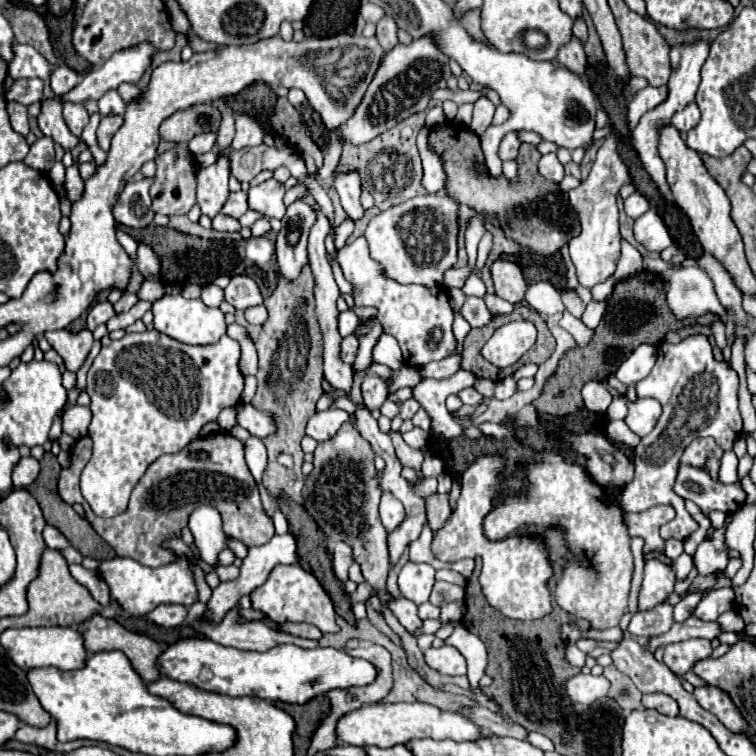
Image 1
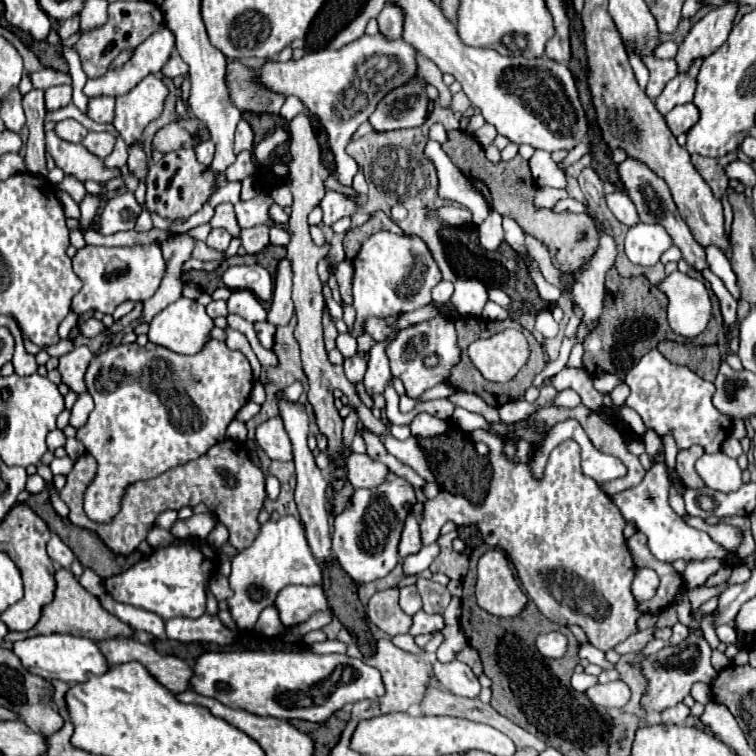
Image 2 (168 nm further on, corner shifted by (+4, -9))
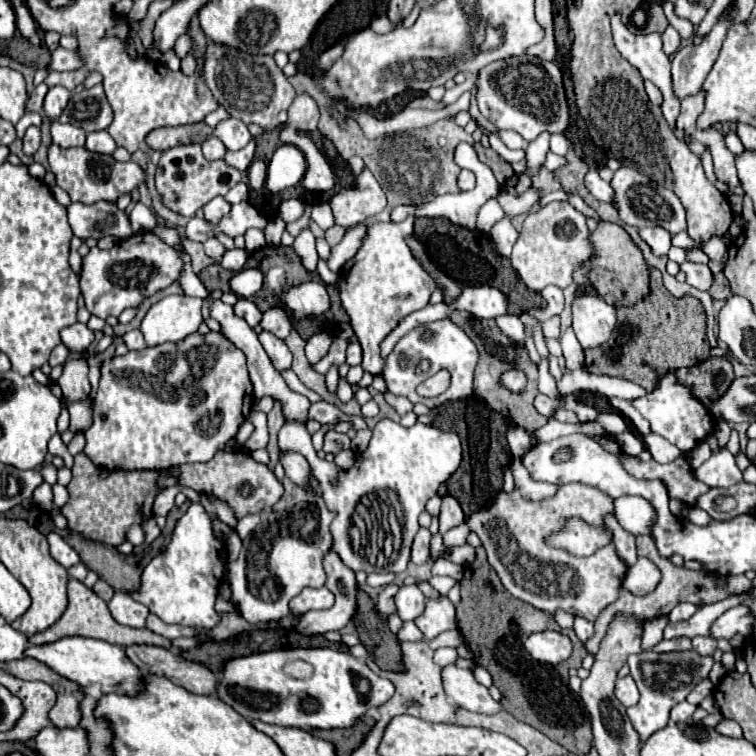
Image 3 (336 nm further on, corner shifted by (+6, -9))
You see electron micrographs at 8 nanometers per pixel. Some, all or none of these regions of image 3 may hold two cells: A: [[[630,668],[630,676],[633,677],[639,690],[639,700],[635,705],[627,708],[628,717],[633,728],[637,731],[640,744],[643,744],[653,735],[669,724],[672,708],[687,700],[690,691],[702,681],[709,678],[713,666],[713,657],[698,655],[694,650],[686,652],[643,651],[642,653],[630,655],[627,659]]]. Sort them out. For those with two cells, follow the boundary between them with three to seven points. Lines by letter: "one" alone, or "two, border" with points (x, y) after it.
A: one

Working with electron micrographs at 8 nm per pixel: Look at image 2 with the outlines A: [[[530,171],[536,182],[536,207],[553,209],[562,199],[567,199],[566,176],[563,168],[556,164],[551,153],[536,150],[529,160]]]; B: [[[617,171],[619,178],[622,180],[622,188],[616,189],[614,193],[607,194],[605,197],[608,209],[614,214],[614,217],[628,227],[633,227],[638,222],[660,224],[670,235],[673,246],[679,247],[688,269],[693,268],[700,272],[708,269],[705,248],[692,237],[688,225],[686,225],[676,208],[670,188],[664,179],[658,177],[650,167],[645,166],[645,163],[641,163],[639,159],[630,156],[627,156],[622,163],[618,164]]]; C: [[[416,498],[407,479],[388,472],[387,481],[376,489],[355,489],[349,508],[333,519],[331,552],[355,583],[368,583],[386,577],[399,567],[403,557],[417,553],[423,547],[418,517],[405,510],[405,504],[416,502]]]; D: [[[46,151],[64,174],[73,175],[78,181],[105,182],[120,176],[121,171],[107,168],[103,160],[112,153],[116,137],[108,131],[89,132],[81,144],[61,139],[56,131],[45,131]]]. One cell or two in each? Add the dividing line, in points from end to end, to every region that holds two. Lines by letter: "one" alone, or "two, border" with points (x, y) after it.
A: two, border (537, 187), (546, 185), (564, 188)
B: two, border (620, 188), (633, 202), (640, 221)
C: two, border (408, 513), (403, 520), (398, 541), (399, 560)
D: two, border (80, 144), (83, 144), (103, 159)

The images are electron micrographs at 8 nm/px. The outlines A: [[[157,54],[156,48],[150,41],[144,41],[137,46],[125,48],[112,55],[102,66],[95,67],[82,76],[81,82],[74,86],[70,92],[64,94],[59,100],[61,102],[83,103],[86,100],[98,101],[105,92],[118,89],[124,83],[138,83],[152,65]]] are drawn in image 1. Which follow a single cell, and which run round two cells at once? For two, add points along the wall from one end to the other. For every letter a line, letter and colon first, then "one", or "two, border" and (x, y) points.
A: one

